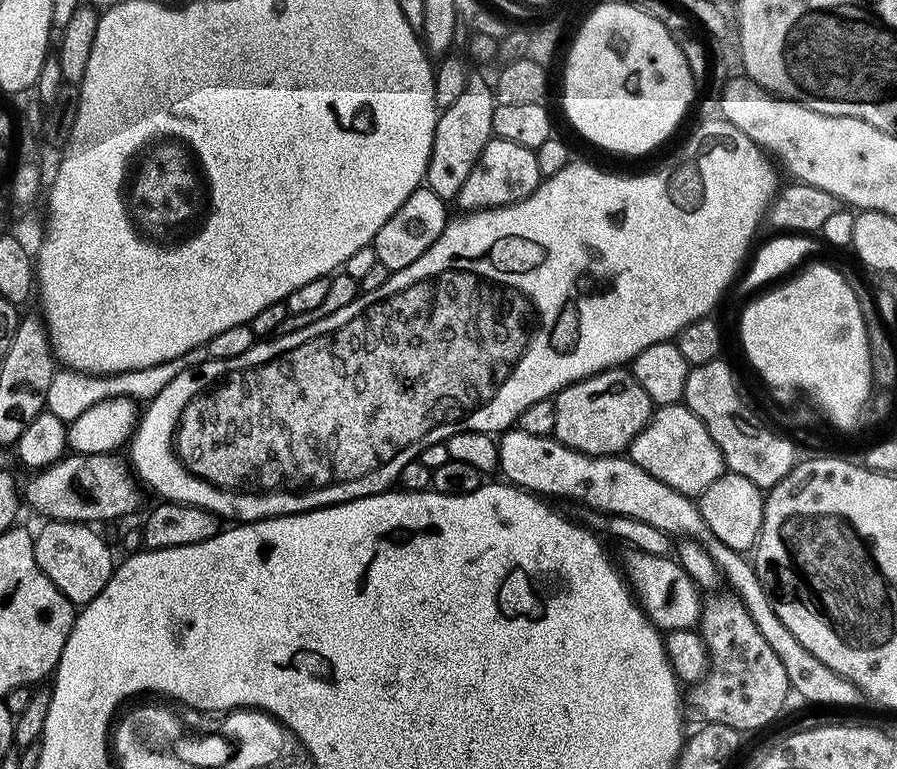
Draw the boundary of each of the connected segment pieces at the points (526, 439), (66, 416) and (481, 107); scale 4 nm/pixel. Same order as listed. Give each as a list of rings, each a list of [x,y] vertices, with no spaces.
[[[513,426],[503,433],[498,440],[498,472],[507,483],[514,484],[525,492],[533,493],[541,498],[558,496],[562,500],[577,500],[580,504],[592,508],[593,513],[607,514],[609,516],[629,516],[638,522],[650,522],[650,526],[658,526],[658,530],[668,533],[669,536],[688,537],[696,540],[708,552],[710,558],[720,571],[730,581],[731,591],[739,596],[746,606],[750,618],[766,638],[768,645],[778,654],[782,667],[786,669],[789,689],[796,692],[804,700],[812,704],[833,704],[836,708],[852,708],[862,693],[854,682],[842,678],[826,662],[818,662],[790,630],[782,618],[774,610],[762,582],[758,578],[753,561],[745,553],[736,552],[726,546],[706,526],[700,513],[700,505],[691,496],[683,496],[678,490],[666,486],[666,482],[658,482],[654,474],[646,474],[642,466],[638,466],[627,455],[591,456],[582,454],[570,446],[566,446],[555,435],[528,434],[519,426]]]
[[[203,347],[190,350],[170,362],[162,362],[158,366],[135,368],[129,372],[93,374],[91,372],[56,370],[53,374],[53,381],[50,382],[46,408],[59,420],[67,422],[78,418],[78,414],[82,414],[82,410],[90,410],[90,406],[115,396],[127,396],[129,400],[147,402],[157,396],[170,382],[174,382],[174,378],[178,378],[178,374],[182,374],[182,370],[205,364],[208,359],[210,359],[208,349]]]
[[[476,74],[469,75],[462,95],[449,108],[437,115],[434,130],[434,146],[428,163],[426,186],[438,194],[446,202],[455,201],[456,195],[462,190],[466,178],[470,178],[470,170],[478,162],[482,150],[494,139],[494,110],[497,106],[496,94],[491,83],[488,84]]]

